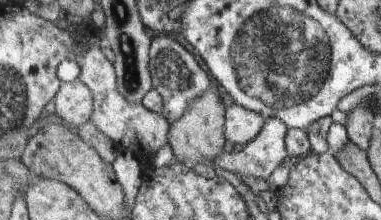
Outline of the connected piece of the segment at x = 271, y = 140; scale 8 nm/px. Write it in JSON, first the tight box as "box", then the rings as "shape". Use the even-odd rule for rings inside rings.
{"box":[214,118,289,180],"shape":[[[280,118],[265,120],[264,130],[257,139],[239,153],[222,152],[214,162],[235,175],[267,180],[289,156],[285,142],[289,130]]]}

